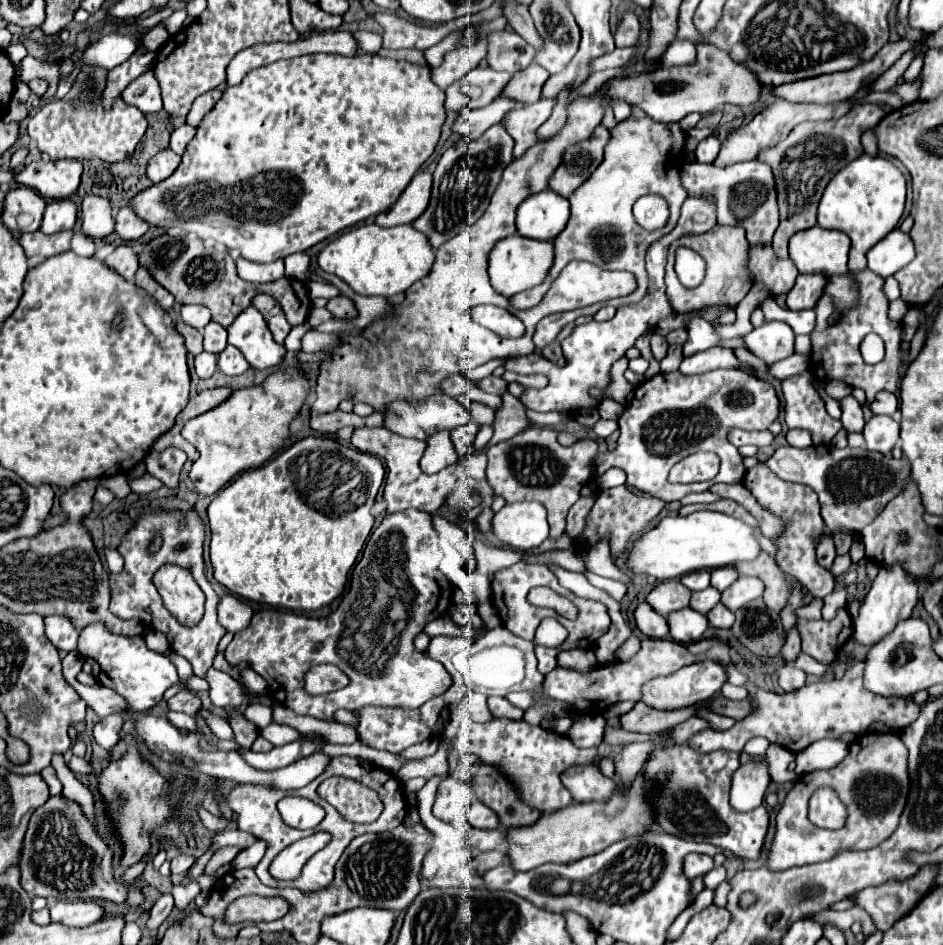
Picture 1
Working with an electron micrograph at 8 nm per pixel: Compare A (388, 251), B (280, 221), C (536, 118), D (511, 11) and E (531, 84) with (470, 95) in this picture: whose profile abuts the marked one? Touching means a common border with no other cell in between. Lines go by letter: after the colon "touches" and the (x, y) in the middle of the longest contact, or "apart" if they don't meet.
A: apart
B: touches (444, 101)
C: apart
D: apart
E: touches (505, 85)

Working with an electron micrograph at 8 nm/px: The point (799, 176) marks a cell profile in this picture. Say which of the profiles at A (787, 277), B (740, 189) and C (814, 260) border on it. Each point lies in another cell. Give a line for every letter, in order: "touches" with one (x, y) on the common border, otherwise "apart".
A: touches (777, 255)
B: touches (774, 194)
C: touches (795, 233)

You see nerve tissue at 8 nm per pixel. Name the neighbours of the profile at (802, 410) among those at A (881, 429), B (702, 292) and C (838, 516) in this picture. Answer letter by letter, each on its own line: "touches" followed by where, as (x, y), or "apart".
A: apart
B: apart
C: touches (821, 444)

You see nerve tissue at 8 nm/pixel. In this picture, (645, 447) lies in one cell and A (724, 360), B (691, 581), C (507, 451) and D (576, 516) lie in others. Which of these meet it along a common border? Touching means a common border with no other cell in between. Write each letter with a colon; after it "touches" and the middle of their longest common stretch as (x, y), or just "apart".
A: touches (709, 370)
B: apart
C: touches (594, 464)
D: apart

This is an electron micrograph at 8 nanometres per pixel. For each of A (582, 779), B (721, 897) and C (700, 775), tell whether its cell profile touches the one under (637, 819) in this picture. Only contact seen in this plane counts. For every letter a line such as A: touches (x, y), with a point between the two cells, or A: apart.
A: touches (598, 801)
B: apart
C: touches (648, 798)

